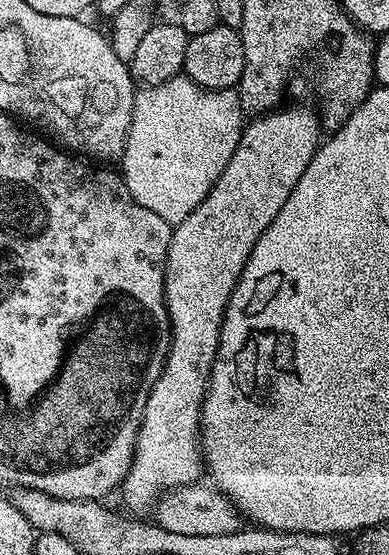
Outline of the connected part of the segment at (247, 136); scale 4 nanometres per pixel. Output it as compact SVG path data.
M282 106L260 117L253 117L241 128L239 145L227 161L227 169L219 173L219 181L211 185L211 193L203 197L191 214L183 222L173 227L173 236L165 258L165 308L169 314L169 352L161 375L155 381L143 409L143 417L137 433L137 443L133 446L133 460L119 495L125 498L130 512L139 513L144 507L152 508L159 493L175 487L187 487L198 482L203 475L203 456L199 442L201 429L201 402L209 387L209 370L213 367L217 342L221 336L221 322L225 316L225 306L249 260L255 241L279 217L291 189L299 185L303 169L311 165L313 154L317 152L323 128L319 116L312 106Z

